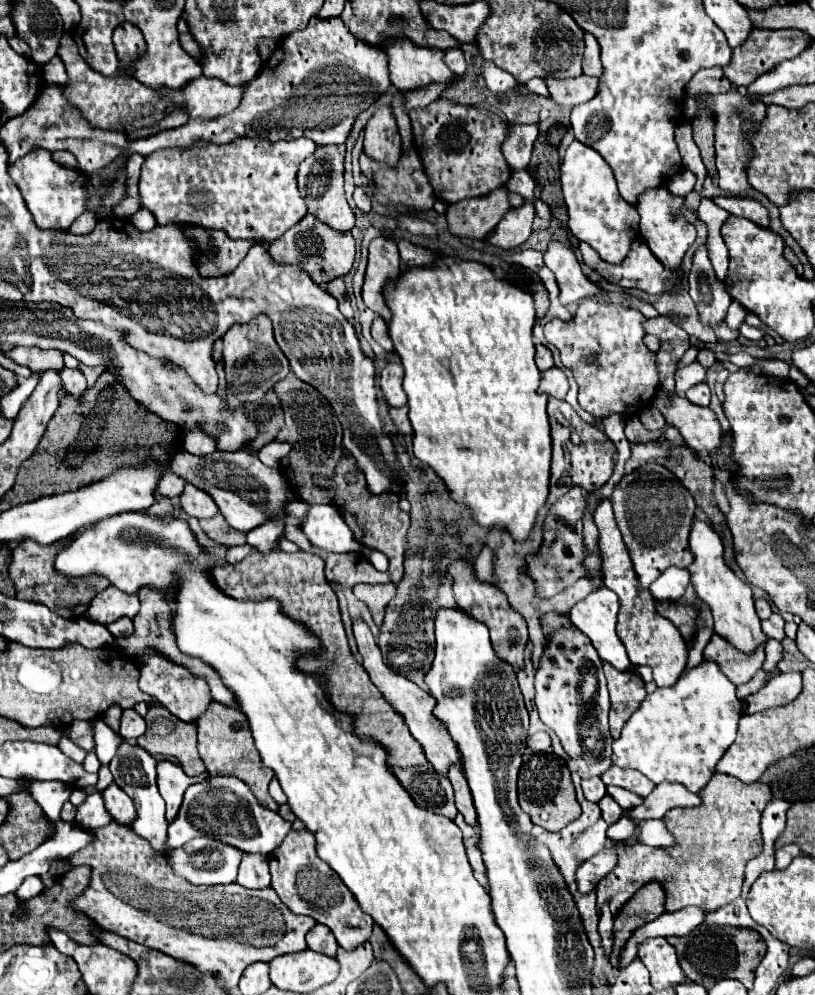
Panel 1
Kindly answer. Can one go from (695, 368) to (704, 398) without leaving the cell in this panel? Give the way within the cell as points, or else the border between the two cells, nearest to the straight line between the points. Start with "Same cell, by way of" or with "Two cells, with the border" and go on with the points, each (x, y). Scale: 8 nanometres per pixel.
Two cells, with the border (684, 397), (688, 389), (691, 389), (694, 385), (697, 385), (698, 383), (705, 382)

